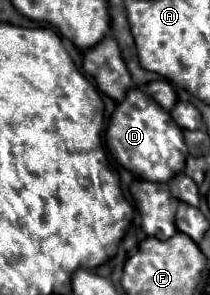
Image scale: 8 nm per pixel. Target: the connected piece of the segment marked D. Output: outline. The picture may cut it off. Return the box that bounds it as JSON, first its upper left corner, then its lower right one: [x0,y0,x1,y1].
[105,88,187,182]

